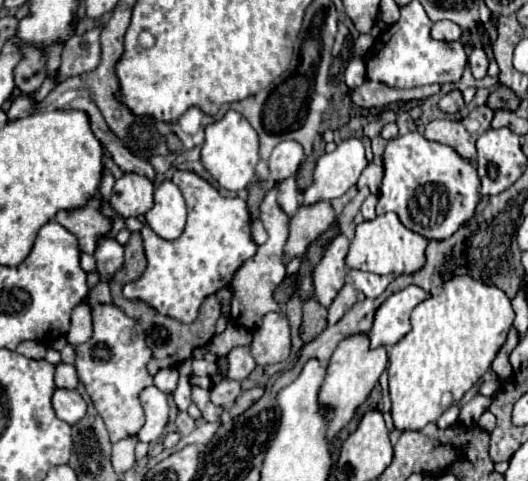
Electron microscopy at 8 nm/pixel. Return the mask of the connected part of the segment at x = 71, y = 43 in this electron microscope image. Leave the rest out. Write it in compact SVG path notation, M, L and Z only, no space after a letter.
M93 28L85 32L83 36L75 34L71 36L61 52L61 66L57 74L57 82L63 82L71 76L79 76L85 72L93 72L99 64L101 58L101 48L99 48L99 30Z

